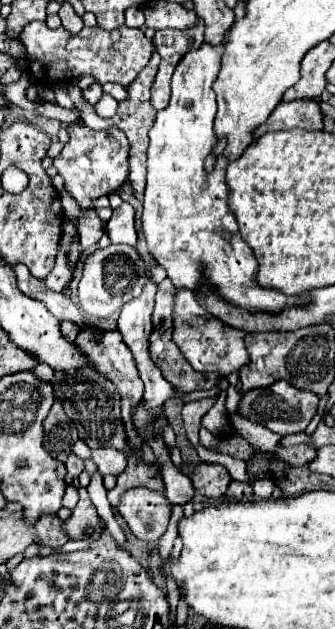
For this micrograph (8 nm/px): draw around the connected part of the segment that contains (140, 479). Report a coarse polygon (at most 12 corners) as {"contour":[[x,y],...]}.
{"contour":[[128,459],[128,467],[118,475],[118,483],[108,491],[116,509],[120,497],[130,487],[164,491],[154,477],[154,465]]}

